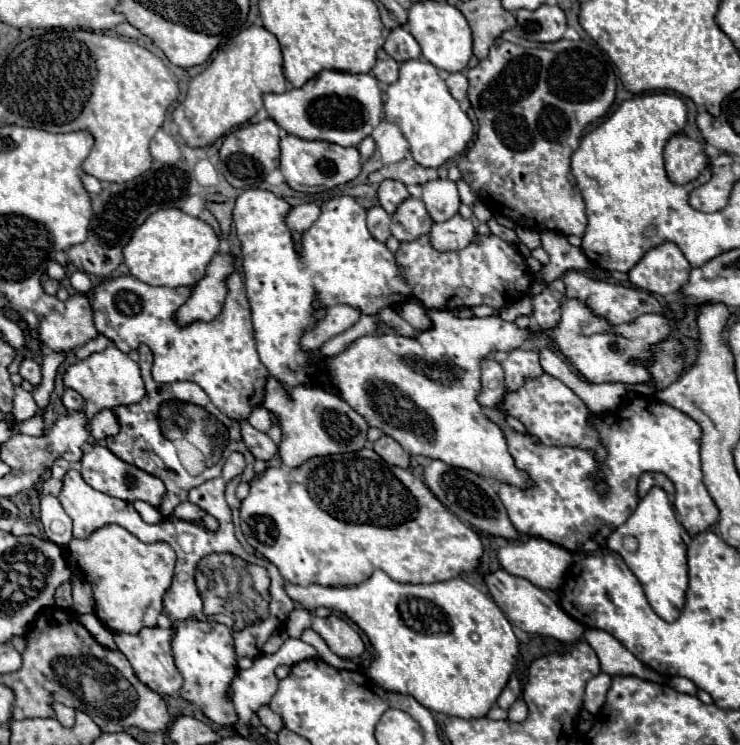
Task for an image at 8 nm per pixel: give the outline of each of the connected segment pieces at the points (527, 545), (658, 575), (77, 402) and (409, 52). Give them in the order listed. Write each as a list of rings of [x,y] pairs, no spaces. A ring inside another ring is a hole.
[[[530,537],[524,542],[511,541],[508,546],[498,548],[498,562],[510,574],[522,576],[522,578],[530,580],[538,588],[546,588],[546,590],[556,592],[564,584],[564,574],[566,574],[568,566],[572,564],[572,554],[566,548],[560,548],[558,544]]]
[[[654,486],[638,502],[632,516],[608,536],[608,548],[618,552],[624,558],[628,568],[634,572],[634,576],[642,584],[650,606],[666,622],[674,622],[686,604],[684,596],[688,590],[688,548],[682,540],[682,532],[684,528],[676,520],[676,512],[668,500],[668,494],[662,488]],[[624,534],[632,534],[638,538],[640,548],[636,554],[630,554],[622,548]]]
[[[66,390],[64,392],[64,396],[62,396],[62,402],[64,402],[64,406],[66,406],[66,410],[70,410],[70,412],[80,412],[80,410],[84,410],[84,398],[76,392],[76,390]]]
[[[402,26],[394,28],[390,32],[390,36],[386,38],[386,44],[384,44],[384,50],[396,60],[396,62],[406,62],[406,60],[414,60],[414,58],[420,58],[422,50],[420,50],[420,44],[416,42],[416,38],[404,30]]]

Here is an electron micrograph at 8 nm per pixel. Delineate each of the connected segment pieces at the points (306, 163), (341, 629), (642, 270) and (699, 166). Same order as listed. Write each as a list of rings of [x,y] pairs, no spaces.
[[[286,134],[280,140],[280,148],[282,148],[280,172],[284,174],[286,184],[298,192],[316,194],[316,192],[330,190],[334,186],[354,180],[362,170],[360,152],[356,148],[346,148],[346,146],[338,146],[324,140],[304,140],[292,134]]]
[[[330,614],[326,618],[312,618],[312,628],[326,640],[330,650],[340,658],[358,658],[364,654],[366,646],[360,638],[360,634],[342,618],[336,614]]]
[[[672,242],[660,244],[646,252],[646,256],[628,272],[634,286],[658,296],[678,292],[686,286],[688,274],[690,264]]]
[[[686,134],[672,136],[664,148],[666,174],[674,184],[688,184],[698,178],[708,164],[704,148]]]

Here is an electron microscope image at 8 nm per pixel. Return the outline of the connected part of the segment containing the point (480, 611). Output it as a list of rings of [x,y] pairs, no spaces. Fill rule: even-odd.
[[[376,570],[364,584],[354,588],[326,588],[320,584],[298,586],[286,582],[284,590],[288,596],[292,596],[292,600],[298,600],[308,610],[326,606],[330,610],[340,610],[350,620],[354,620],[366,632],[378,654],[366,674],[384,690],[416,696],[416,700],[420,700],[420,704],[424,704],[428,710],[444,712],[464,720],[482,718],[494,706],[496,698],[514,672],[518,658],[518,638],[510,622],[488,594],[474,590],[474,586],[464,578],[452,578],[434,584],[402,584],[392,580],[386,572]]]

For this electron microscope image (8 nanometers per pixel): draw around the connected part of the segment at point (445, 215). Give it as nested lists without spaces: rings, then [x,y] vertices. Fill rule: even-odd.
[[[432,180],[422,188],[422,202],[426,204],[426,210],[434,222],[444,222],[458,214],[460,196],[452,180]]]

